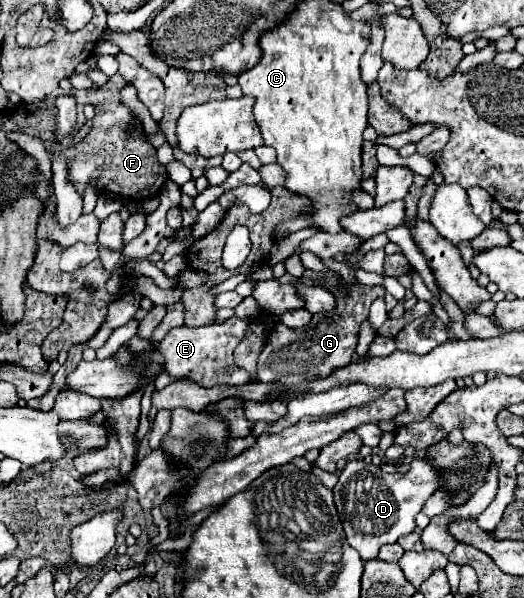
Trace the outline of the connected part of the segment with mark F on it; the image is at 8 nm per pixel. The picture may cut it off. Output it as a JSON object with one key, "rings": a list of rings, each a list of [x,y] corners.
{"rings":[[[114,74],[104,86],[98,90],[76,90],[78,104],[92,104],[96,108],[96,116],[92,120],[92,130],[86,134],[82,142],[76,146],[62,150],[60,144],[54,142],[52,134],[46,146],[50,160],[54,156],[62,156],[68,162],[68,178],[74,184],[76,192],[82,196],[88,186],[92,186],[100,194],[114,194],[130,200],[152,198],[160,192],[164,182],[168,180],[166,170],[158,164],[157,150],[144,142],[140,132],[130,132],[130,126],[140,126],[140,120],[120,102],[120,90],[126,86],[126,80],[120,74]]]}

